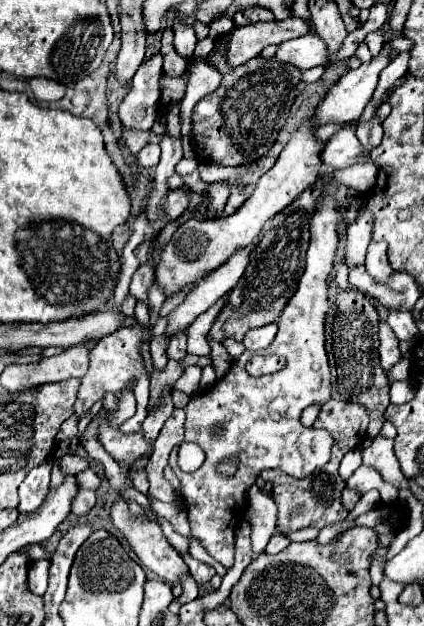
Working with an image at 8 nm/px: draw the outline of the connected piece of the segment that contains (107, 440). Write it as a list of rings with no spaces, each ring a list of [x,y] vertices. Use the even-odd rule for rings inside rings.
[[[99,415],[99,441],[105,447],[105,451],[123,467],[129,469],[137,459],[149,457],[153,443],[143,437],[143,429],[135,433],[121,433],[111,431],[107,427],[107,415]]]

